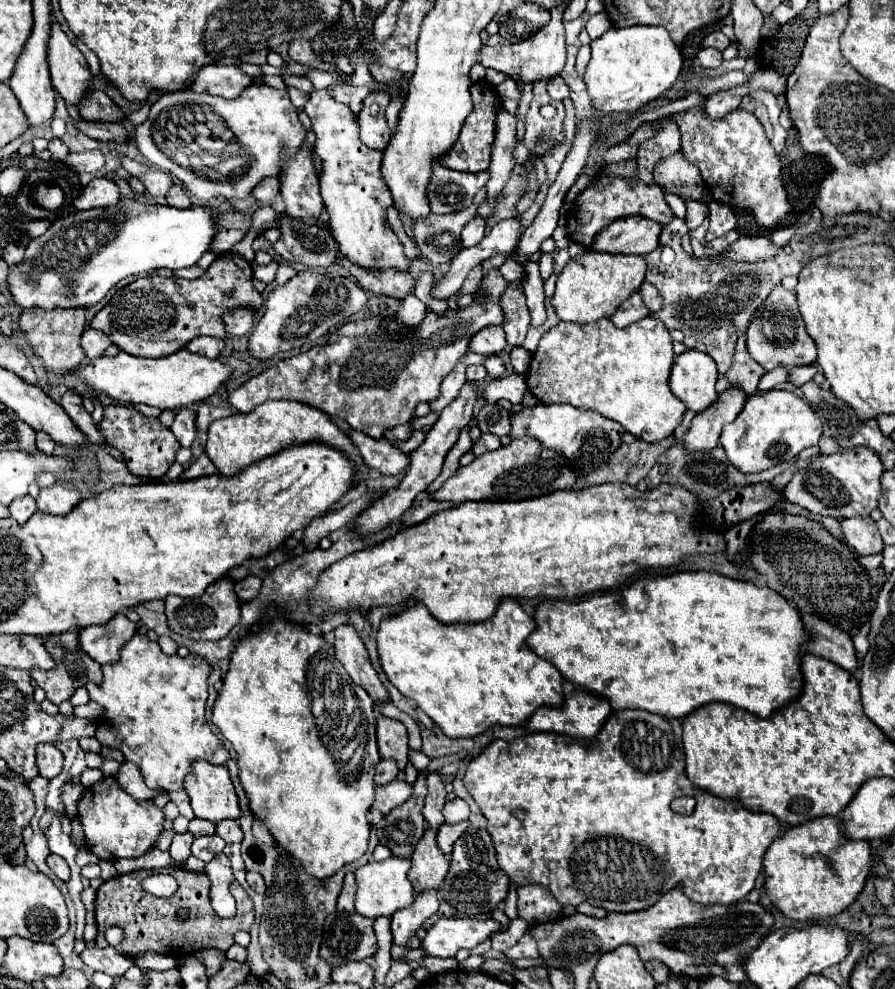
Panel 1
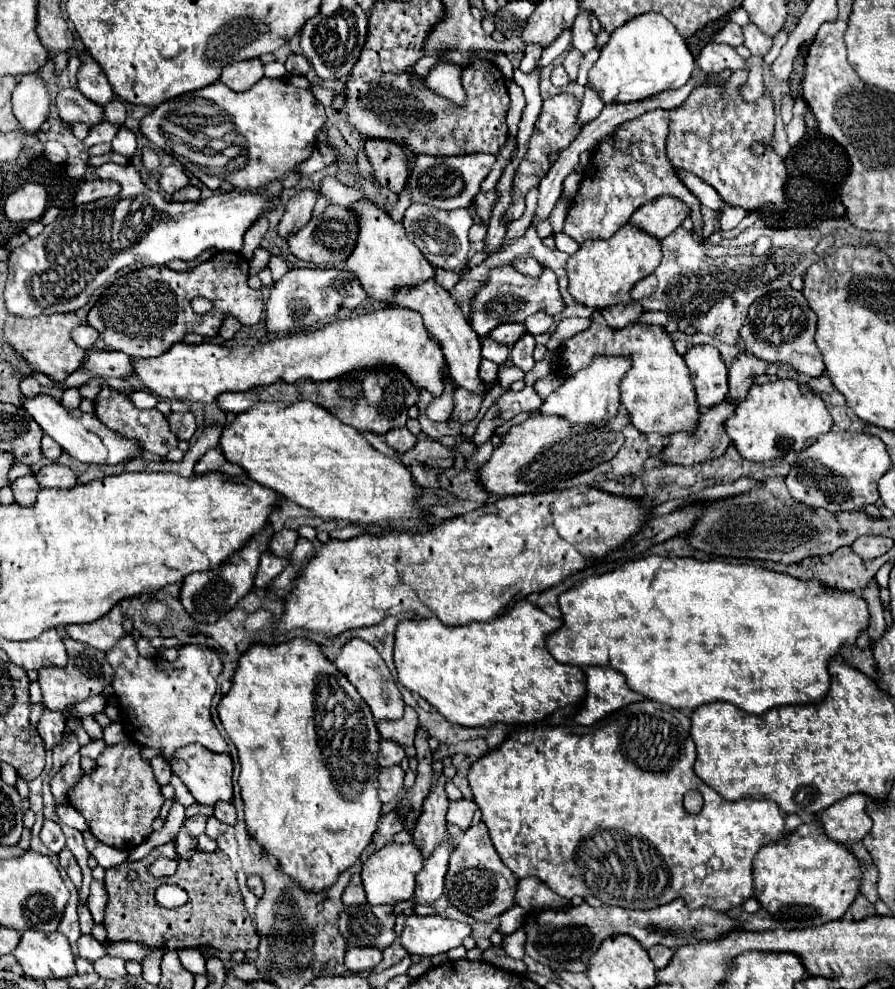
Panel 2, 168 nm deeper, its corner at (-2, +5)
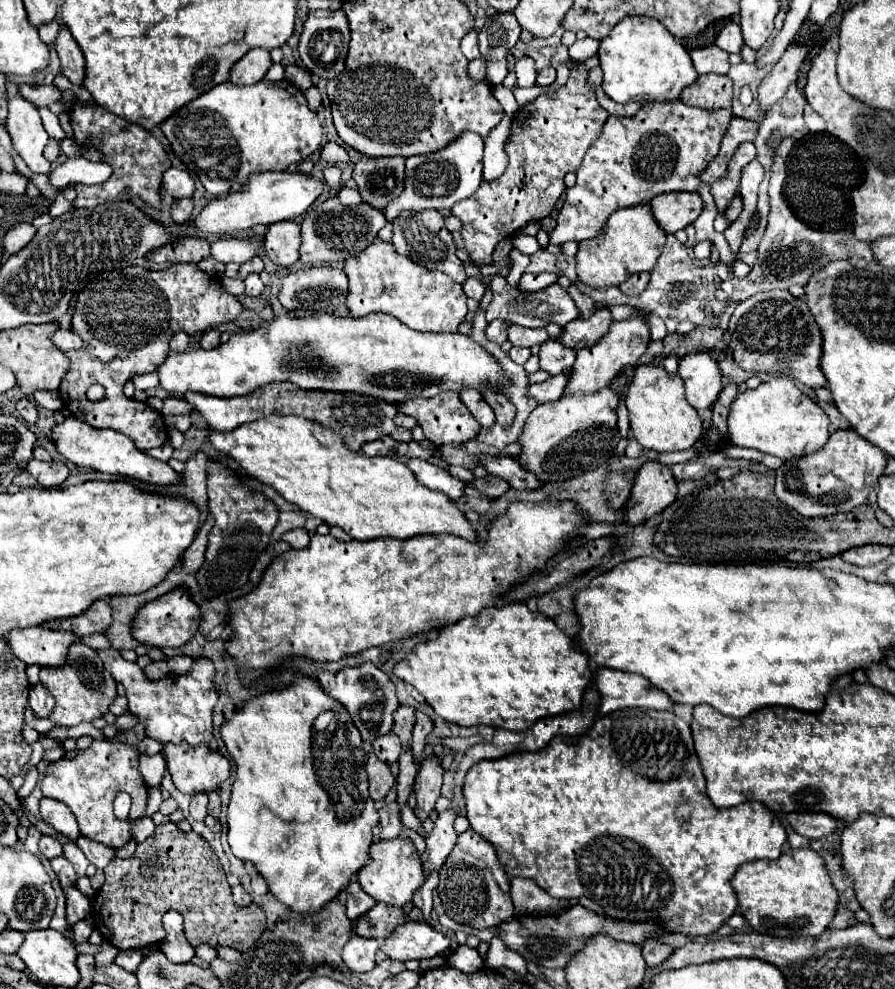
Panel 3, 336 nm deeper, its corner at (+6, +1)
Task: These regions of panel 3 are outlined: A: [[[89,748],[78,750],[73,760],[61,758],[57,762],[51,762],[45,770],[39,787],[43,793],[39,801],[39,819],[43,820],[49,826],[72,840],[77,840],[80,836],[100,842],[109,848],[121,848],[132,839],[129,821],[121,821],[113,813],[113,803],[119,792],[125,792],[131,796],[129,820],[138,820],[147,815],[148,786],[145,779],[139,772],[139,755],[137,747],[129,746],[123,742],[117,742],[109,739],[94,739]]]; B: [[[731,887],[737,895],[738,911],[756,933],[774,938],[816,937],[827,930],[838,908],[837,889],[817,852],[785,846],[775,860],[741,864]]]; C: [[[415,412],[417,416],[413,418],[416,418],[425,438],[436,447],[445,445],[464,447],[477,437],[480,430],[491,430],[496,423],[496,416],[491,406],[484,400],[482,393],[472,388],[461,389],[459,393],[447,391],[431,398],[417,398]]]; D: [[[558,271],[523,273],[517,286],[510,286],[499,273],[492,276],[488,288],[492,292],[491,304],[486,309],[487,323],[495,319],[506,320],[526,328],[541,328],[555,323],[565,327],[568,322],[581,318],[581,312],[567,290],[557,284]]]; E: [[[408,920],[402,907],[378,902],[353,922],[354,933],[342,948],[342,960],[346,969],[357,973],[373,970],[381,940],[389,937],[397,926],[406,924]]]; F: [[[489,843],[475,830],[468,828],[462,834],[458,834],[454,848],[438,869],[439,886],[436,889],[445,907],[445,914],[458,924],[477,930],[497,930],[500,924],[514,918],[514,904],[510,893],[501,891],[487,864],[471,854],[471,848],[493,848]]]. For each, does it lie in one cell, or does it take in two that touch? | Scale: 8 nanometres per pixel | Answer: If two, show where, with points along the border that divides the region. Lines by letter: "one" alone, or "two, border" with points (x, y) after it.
A: two, border (43, 797), (58, 799), (69, 808), (76, 820), (80, 835)
B: one
C: two, border (458, 393), (470, 414), (482, 428)
D: two, border (556, 283), (537, 291), (524, 291), (517, 286)
E: two, border (354, 933), (367, 937), (380, 940)
F: one

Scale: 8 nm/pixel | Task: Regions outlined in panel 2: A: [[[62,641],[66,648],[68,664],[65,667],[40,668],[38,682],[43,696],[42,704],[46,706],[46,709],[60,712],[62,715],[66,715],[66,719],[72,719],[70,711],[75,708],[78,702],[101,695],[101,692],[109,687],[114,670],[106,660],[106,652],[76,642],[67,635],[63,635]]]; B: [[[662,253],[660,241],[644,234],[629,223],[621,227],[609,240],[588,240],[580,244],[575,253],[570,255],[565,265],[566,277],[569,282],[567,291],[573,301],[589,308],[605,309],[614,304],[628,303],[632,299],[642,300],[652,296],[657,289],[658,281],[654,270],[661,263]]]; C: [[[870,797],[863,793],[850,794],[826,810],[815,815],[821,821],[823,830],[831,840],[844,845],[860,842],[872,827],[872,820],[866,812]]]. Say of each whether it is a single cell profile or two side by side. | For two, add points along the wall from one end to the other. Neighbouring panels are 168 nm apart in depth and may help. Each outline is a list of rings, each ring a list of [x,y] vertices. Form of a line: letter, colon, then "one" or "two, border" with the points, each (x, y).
A: one
B: two, border (653, 274), (651, 273), (643, 277), (632, 288), (629, 292), (633, 298)
C: one

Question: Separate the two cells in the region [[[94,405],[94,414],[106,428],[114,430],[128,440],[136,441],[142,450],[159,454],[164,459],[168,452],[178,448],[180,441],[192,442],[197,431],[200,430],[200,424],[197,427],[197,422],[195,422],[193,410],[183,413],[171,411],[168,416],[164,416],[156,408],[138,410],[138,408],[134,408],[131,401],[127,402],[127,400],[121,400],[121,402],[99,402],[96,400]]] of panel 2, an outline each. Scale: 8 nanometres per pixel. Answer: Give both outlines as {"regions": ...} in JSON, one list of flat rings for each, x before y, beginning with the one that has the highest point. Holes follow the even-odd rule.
{"regions":[[[96,400,94,405,94,414,106,428,114,430,128,440,136,441,142,450,159,454,161,458,166,459,168,452,178,448,179,438,172,432,167,417,156,408,138,410,138,408,134,408,131,401,127,402,127,400,121,400,121,402,99,402,99,400]],[[193,410,189,412,177,413,170,412,167,420,169,421,172,432,177,435,179,441,192,442,197,435,197,431,200,430,200,424,197,427,195,422,195,416]]]}

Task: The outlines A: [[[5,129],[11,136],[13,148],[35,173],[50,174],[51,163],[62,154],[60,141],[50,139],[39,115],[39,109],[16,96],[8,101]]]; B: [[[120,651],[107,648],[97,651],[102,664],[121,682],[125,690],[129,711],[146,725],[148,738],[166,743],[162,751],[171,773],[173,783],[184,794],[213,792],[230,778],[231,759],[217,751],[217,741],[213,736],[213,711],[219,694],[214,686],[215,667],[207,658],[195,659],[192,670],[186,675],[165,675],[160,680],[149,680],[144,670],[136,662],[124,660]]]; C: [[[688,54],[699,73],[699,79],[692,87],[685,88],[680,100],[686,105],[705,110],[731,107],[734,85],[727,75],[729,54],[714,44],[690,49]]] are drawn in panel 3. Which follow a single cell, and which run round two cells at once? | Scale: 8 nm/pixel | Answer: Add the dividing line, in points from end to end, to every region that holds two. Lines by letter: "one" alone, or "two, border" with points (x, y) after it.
A: two, border (49, 138), (44, 145), (43, 155), (50, 163)
B: two, border (166, 743), (184, 741), (196, 745), (203, 742), (216, 750)
C: two, border (699, 75), (710, 72), (726, 75)

